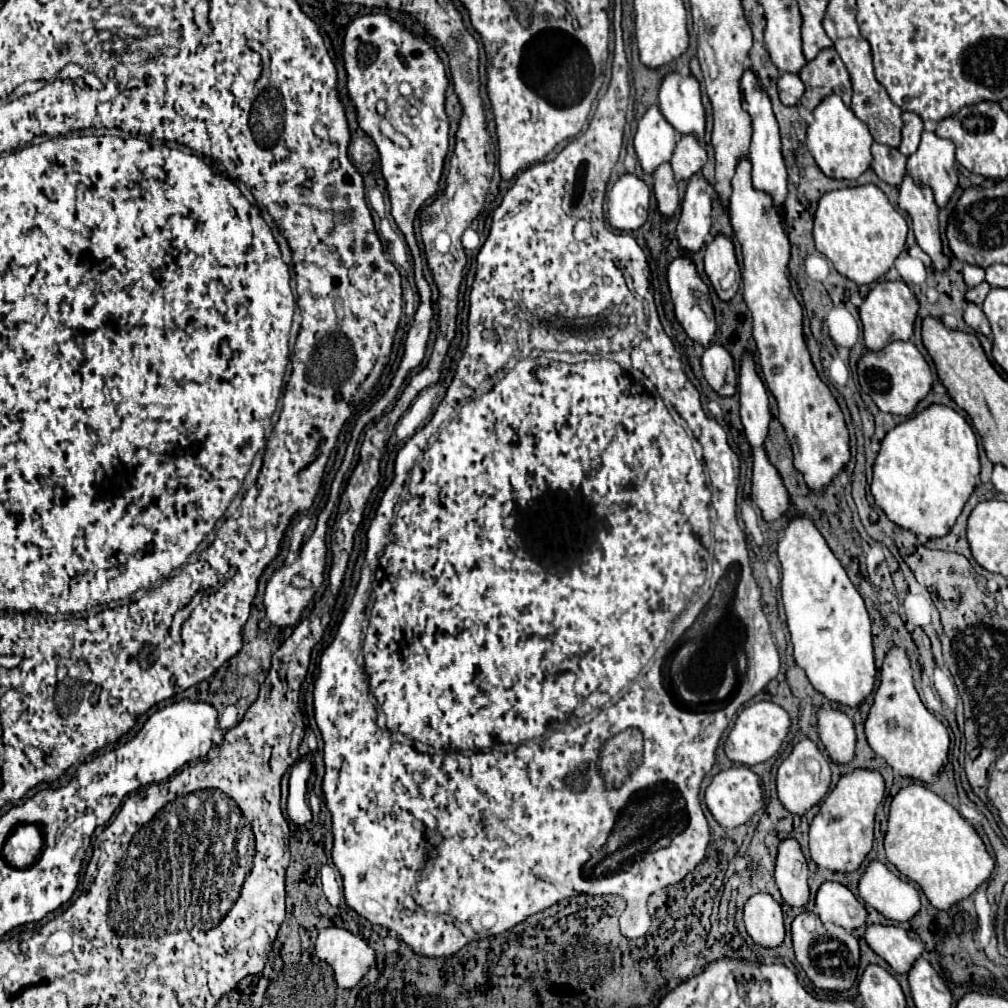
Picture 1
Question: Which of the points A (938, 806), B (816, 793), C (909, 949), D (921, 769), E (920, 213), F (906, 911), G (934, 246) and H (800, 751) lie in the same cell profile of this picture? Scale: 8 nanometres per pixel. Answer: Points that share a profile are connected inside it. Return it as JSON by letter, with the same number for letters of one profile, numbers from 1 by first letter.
{"A":1,"B":2,"C":3,"D":4,"E":5,"F":6,"G":5,"H":2}

